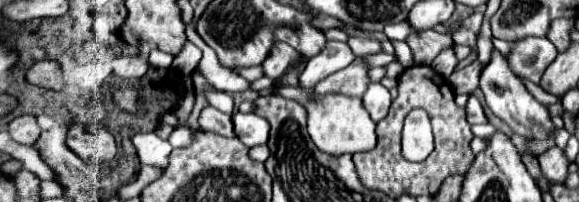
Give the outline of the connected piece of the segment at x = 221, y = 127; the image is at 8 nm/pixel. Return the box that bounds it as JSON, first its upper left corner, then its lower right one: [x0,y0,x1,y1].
[200,106,235,137]

